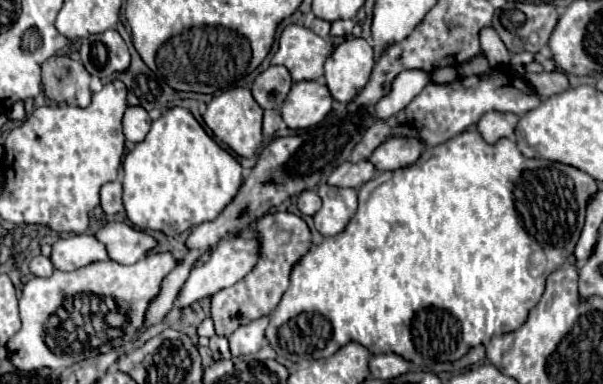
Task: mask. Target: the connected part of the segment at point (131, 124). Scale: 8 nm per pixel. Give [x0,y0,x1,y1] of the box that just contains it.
[122,107,150,143]

